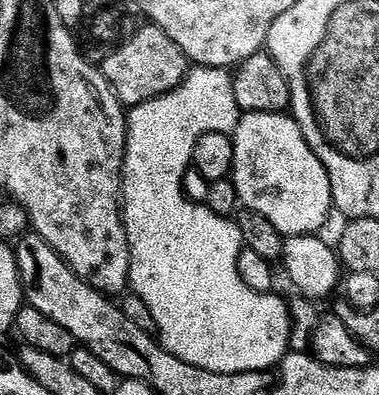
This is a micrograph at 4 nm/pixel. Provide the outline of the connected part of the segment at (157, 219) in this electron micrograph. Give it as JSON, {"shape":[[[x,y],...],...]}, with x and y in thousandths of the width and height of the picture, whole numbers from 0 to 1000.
{"shape":[[[515,167],[509,177],[493,187],[491,203],[472,220],[454,225],[443,235],[433,235],[422,246],[412,246],[401,256],[380,256],[369,266],[340,273],[332,294],[332,430],[327,435],[327,461],[322,468],[322,567],[332,572],[332,597],[338,600],[338,620],[343,623],[343,727],[369,754],[385,765],[385,777],[396,785],[396,797],[406,805],[406,818],[417,825],[412,835],[414,856],[443,894],[454,894],[464,904],[475,904],[475,914],[485,914],[496,924],[517,924],[517,934],[549,934],[559,944],[654,944],[657,939],[710,942],[712,929],[731,932],[744,911],[755,906],[763,889],[778,896],[799,896],[818,884],[821,858],[828,851],[834,823],[847,808],[847,790],[839,787],[836,765],[807,749],[773,749],[765,767],[765,787],[755,780],[749,759],[734,749],[734,742],[710,747],[689,747],[665,732],[654,732],[654,722],[644,722],[644,711],[633,711],[633,691],[628,689],[628,653],[644,623],[636,580],[615,552],[594,544],[573,544],[559,539],[541,511],[522,509],[509,514],[491,496],[491,484],[480,476],[480,461],[491,453],[491,430],[504,430],[512,408],[512,380],[517,377],[517,357],[528,357],[528,347],[538,337],[591,337],[607,342],[639,301],[644,284],[631,276],[623,261],[623,235],[617,233],[617,192],[594,170],[528,170]]]}

